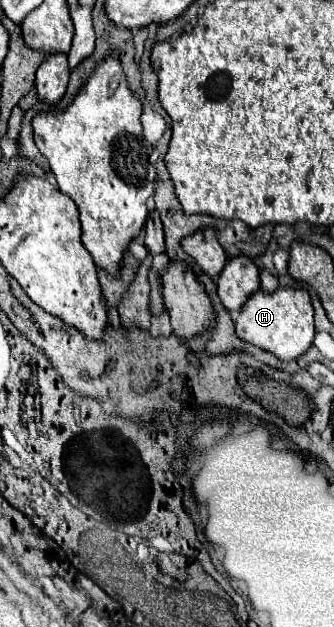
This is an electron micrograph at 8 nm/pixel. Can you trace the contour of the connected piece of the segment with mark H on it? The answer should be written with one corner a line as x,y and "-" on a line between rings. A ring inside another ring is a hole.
261,289
255,291
237,317
235,333
243,343
269,351
279,361
289,363
299,359
313,345
315,337
313,307
309,293
303,289
277,289
273,293
265,293

